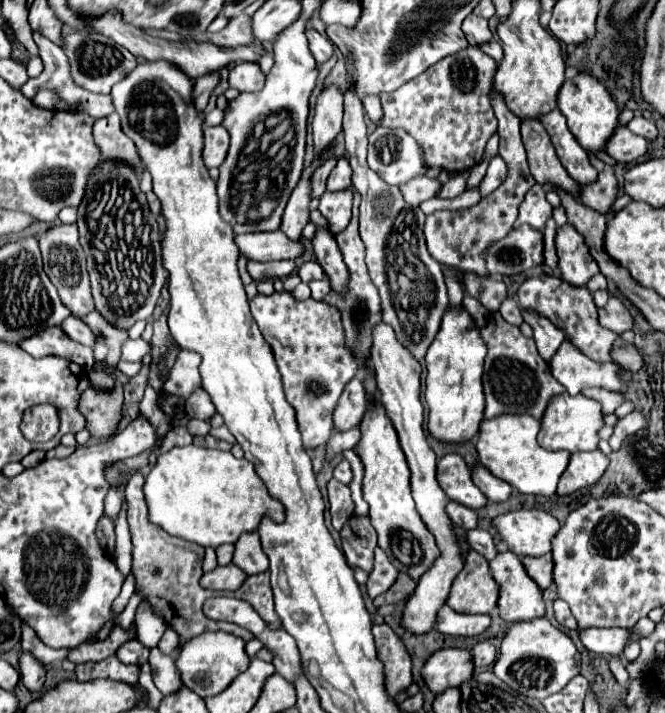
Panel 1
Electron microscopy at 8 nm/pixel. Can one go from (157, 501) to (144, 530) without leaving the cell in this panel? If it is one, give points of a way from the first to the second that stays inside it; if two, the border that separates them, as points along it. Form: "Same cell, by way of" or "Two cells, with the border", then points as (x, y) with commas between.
Two cells, with the border (145, 472), (145, 485), (142, 489), (145, 493), (146, 505), (149, 507), (149, 520), (154, 525), (161, 526), (171, 536), (183, 538), (184, 540)

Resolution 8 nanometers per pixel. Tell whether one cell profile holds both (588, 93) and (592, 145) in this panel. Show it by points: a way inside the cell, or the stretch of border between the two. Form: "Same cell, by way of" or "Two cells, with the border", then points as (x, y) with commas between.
Same cell, by way of (581, 104)

